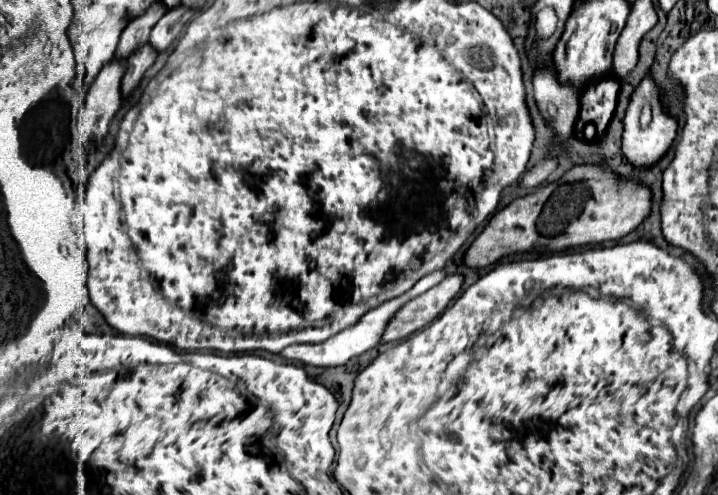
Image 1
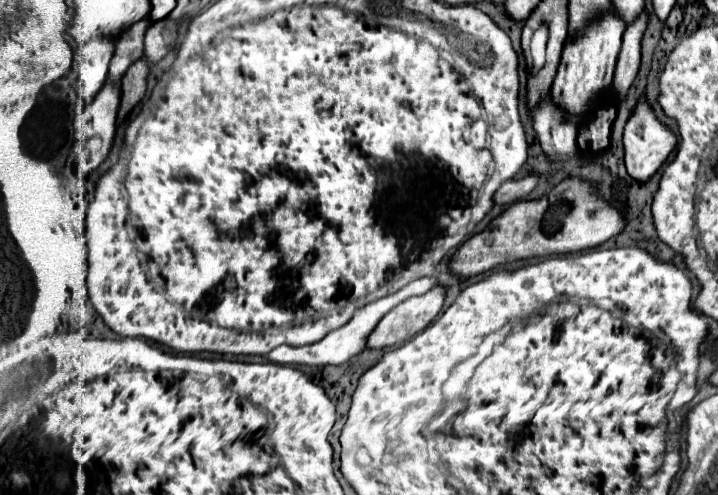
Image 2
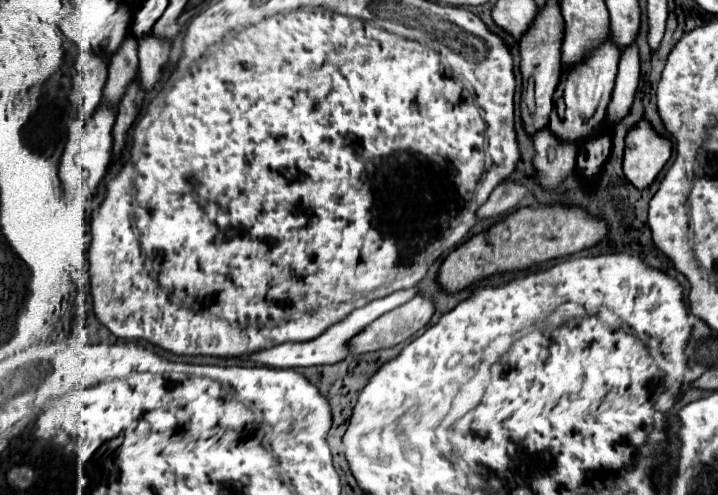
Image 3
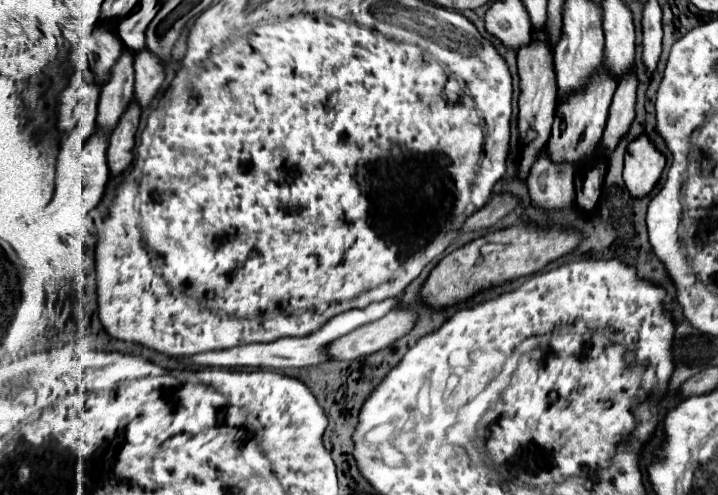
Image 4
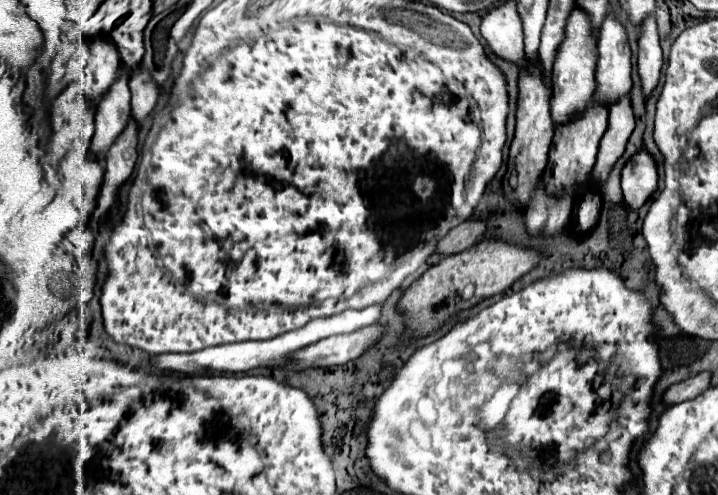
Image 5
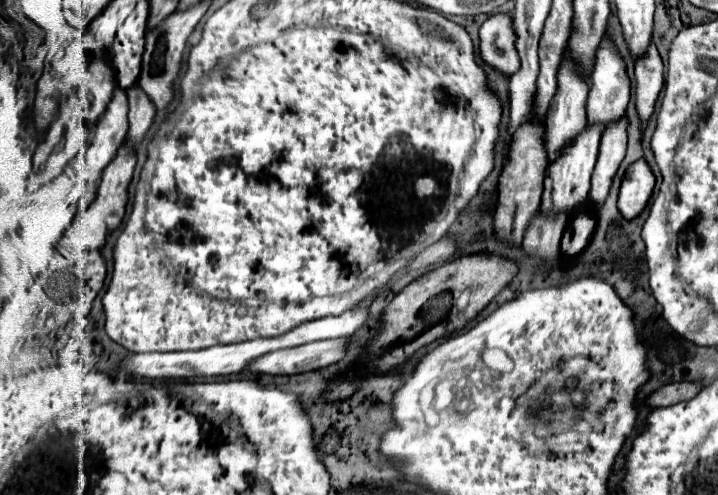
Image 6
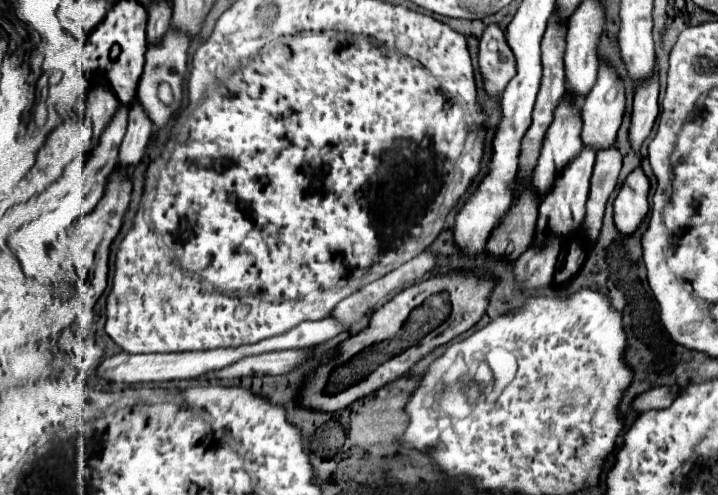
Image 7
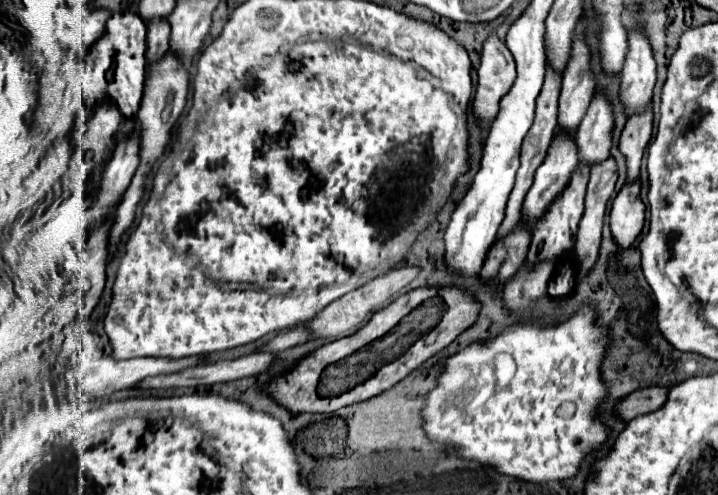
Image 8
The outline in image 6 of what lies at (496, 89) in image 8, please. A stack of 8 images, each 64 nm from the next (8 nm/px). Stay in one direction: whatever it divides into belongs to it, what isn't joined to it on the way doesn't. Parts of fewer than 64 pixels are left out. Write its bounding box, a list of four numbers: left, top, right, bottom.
[480,14,520,78]

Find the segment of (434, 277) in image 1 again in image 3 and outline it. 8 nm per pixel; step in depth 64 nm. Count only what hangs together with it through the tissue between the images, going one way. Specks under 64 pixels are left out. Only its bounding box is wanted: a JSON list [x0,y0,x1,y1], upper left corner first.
[242,286,416,368]

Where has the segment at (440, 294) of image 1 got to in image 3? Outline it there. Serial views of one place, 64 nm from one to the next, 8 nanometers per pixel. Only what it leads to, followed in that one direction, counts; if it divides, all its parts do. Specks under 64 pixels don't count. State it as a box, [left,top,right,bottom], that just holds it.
[348,296,434,354]

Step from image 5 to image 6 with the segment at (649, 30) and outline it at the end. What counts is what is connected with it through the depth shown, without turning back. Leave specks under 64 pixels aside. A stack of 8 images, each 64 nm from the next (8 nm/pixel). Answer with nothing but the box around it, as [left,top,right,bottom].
[636,44,662,132]

